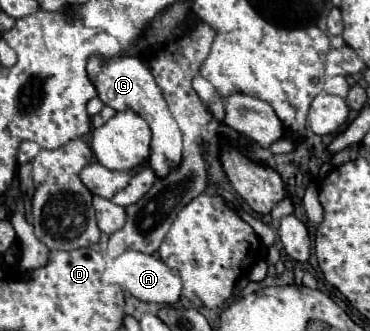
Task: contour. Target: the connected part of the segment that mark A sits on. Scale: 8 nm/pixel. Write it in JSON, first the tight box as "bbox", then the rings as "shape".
{"bbox":[101,250,181,304],"shape":[[[127,250],[121,256],[117,256],[115,260],[111,260],[101,276],[101,282],[107,284],[117,284],[121,286],[125,292],[129,292],[131,296],[135,296],[137,300],[143,302],[157,302],[157,304],[175,304],[181,296],[181,278],[177,276],[177,272],[173,272],[165,262],[161,262],[159,258],[151,256],[151,254],[143,254],[143,252],[135,252],[135,250]]]}

